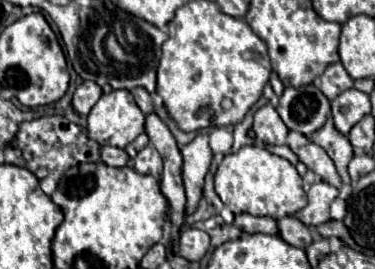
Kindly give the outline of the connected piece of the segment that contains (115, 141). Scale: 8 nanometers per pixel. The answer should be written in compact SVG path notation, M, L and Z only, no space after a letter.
M112 90L110 94L102 94L102 98L94 104L88 114L88 136L96 140L100 146L116 146L126 148L140 132L144 132L146 116L134 102L134 96L128 90Z

